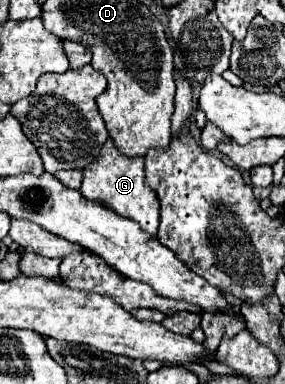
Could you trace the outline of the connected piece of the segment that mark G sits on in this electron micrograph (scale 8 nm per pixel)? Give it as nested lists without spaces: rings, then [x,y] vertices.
[[[109,138],[99,156],[85,166],[85,178],[81,184],[81,194],[87,200],[101,200],[105,202],[111,210],[115,210],[121,216],[127,216],[131,220],[135,220],[137,224],[141,224],[141,228],[145,232],[149,232],[151,236],[157,234],[157,226],[159,226],[159,200],[157,194],[153,194],[153,190],[145,184],[145,170],[143,170],[143,156],[123,156],[119,154],[119,150],[115,148],[113,140]]]

